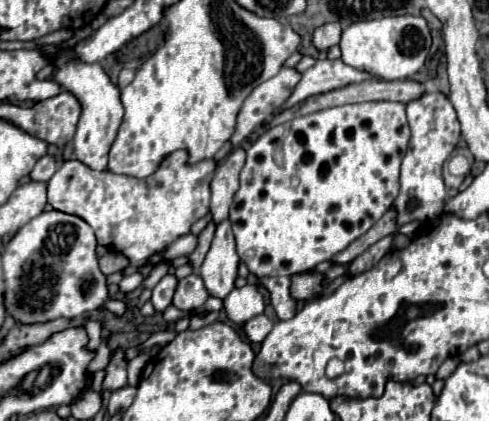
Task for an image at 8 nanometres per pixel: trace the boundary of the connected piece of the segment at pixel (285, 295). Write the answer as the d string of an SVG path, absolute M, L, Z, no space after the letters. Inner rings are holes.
M279 276L279 278L261 278L261 284L271 294L271 306L277 312L279 320L289 320L297 312L297 302L291 296L291 278Z

